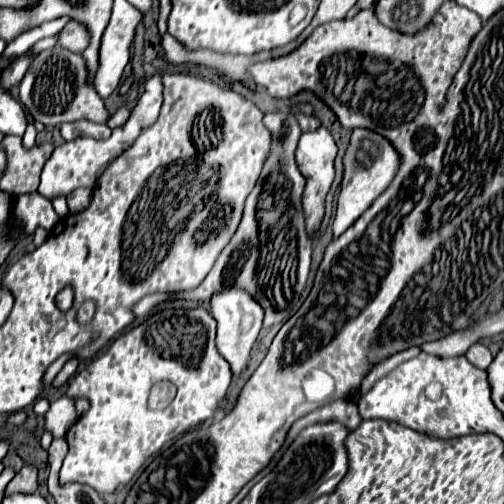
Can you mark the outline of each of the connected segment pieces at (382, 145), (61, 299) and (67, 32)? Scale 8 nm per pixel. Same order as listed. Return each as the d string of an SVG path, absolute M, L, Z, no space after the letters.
M355 128L351 134L349 148L345 152L345 174L343 174L343 196L339 194L339 206L337 206L337 216L333 222L333 236L343 234L371 204L373 200L391 184L395 174L399 172L401 166L401 156L399 152L387 142L385 136L379 136L367 128Z
M63 288L63 290L57 294L55 302L57 302L59 310L63 310L63 312L69 310L69 308L73 306L73 290L71 290L71 288Z
M71 20L65 24L65 28L57 34L57 44L71 50L71 52L81 52L89 44L89 34L83 28L83 24Z

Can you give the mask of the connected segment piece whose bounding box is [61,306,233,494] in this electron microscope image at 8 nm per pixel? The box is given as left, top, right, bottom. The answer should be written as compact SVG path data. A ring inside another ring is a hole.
M203 306L191 310L161 310L147 318L143 324L121 334L107 348L107 352L101 352L95 360L91 360L67 386L67 396L89 398L93 410L81 416L81 420L77 422L81 426L73 426L67 432L68 452L61 467L61 482L79 482L91 486L99 494L111 494L117 486L129 483L145 460L151 454L159 452L167 440L173 440L197 428L205 420L211 420L221 408L221 402L225 400L233 378L231 366L227 366L227 360L215 348L215 328L215 318ZM161 380L173 382L177 386L177 396L169 404L169 408L155 412L149 408L147 398L151 386Z

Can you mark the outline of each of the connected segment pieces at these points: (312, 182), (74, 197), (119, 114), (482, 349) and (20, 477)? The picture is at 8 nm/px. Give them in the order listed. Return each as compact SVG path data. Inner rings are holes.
M319 126L317 130L313 132L305 132L299 140L299 146L297 146L297 166L301 170L301 174L307 178L307 190L305 190L305 202L303 202L303 208L305 208L305 218L307 218L307 228L313 230L313 234L317 236L317 230L319 230L319 224L321 224L321 218L323 218L323 204L325 204L325 196L327 196L327 190L333 182L333 176L335 176L335 168L333 168L333 160L337 156L337 144L331 136L331 132L323 126Z
M79 188L79 190L73 190L69 196L67 196L67 204L69 204L69 212L81 212L89 206L91 202L91 188Z
M121 106L113 113L107 125L113 130L117 126L122 126L129 118L131 111L126 106Z
M475 342L475 346L471 346L465 354L465 357L471 362L471 364L475 364L475 366L479 366L479 368L485 370L489 364L491 364L491 360L493 360L493 354L491 354L489 348L483 344L483 342Z
M23 466L15 478L9 482L9 486L5 488L5 494L33 494L37 492L37 468L35 466Z

